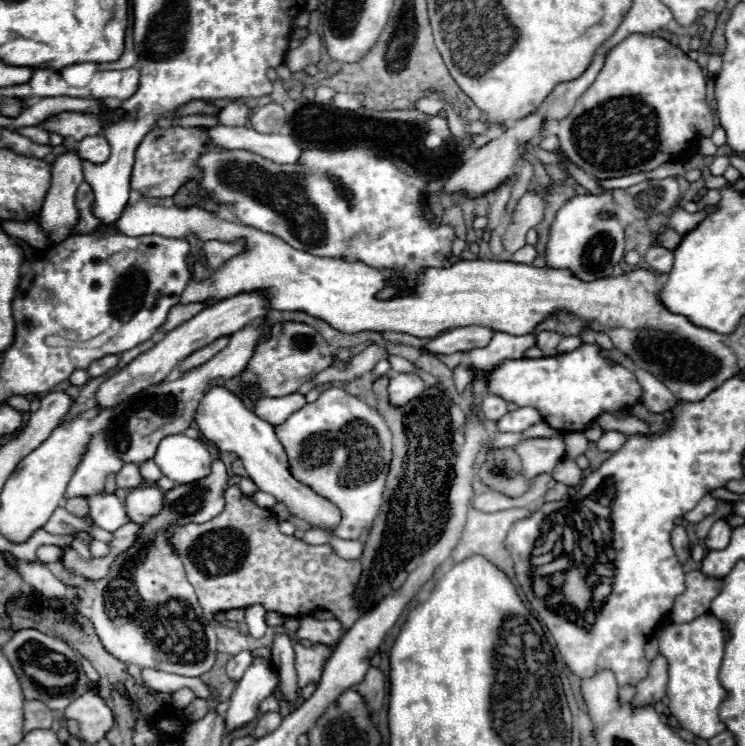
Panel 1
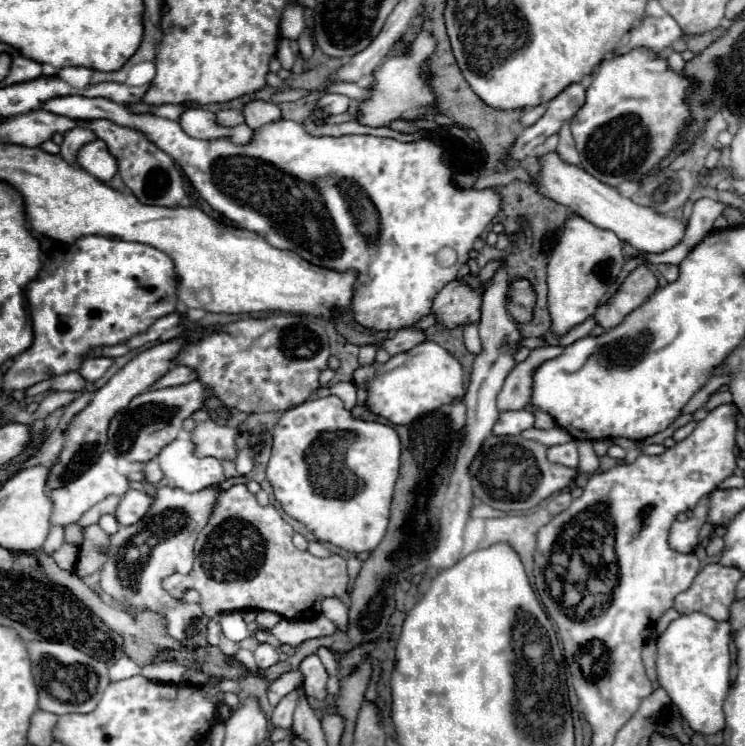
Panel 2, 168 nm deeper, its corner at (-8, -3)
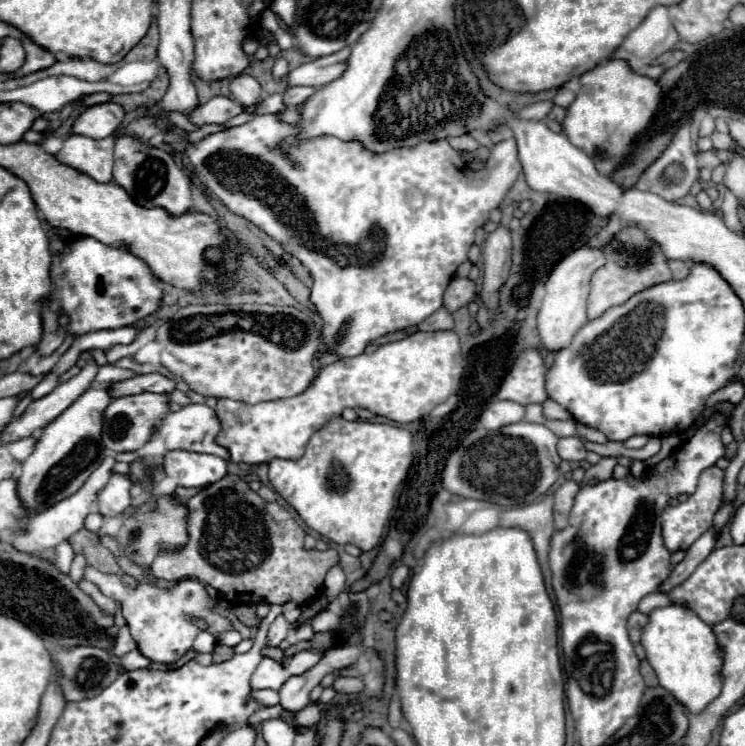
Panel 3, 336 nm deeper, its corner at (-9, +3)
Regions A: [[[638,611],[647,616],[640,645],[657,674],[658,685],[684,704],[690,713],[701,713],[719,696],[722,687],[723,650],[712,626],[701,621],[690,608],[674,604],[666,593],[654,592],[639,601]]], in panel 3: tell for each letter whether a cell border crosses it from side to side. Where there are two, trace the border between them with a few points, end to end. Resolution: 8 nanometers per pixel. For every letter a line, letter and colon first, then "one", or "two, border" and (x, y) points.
A: two, border (673, 604), (663, 604), (655, 608), (648, 616)

